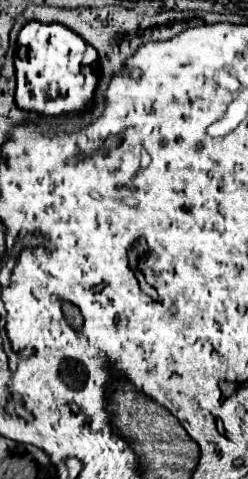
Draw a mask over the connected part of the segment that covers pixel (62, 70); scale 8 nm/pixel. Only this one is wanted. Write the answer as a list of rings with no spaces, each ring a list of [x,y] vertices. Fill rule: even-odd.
[[[28,21],[16,41],[16,103],[44,115],[80,113],[92,105],[98,81],[98,55],[92,45],[60,23]]]

